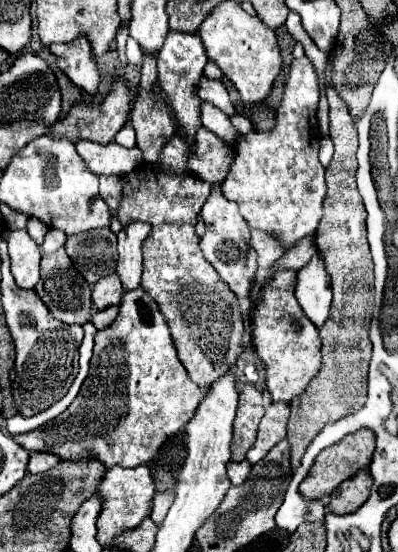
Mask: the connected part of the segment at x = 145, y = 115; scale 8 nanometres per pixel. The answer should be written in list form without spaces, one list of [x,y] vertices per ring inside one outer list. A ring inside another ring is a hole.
[[[144,56],[138,100],[134,102],[134,108],[130,112],[130,122],[136,130],[136,142],[146,162],[156,162],[158,150],[164,146],[166,138],[170,138],[170,134],[174,134],[176,130],[174,120],[170,118],[170,110],[164,106],[164,102],[156,102],[152,98],[156,80],[156,58]]]

